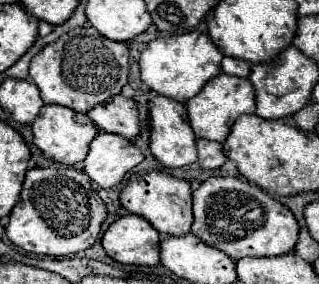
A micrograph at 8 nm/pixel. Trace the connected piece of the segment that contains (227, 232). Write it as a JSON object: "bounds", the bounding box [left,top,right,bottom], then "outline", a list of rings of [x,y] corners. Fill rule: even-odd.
{"bounds":[191,176,299,260],"outline":[[[211,176],[193,192],[193,228],[191,232],[207,246],[239,260],[245,256],[281,256],[293,250],[299,236],[299,224],[291,210],[263,192],[259,186],[237,178]]]}

